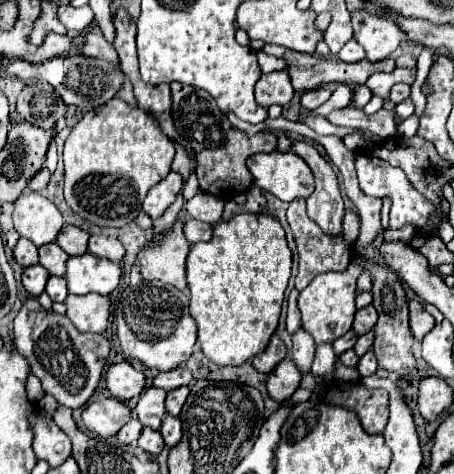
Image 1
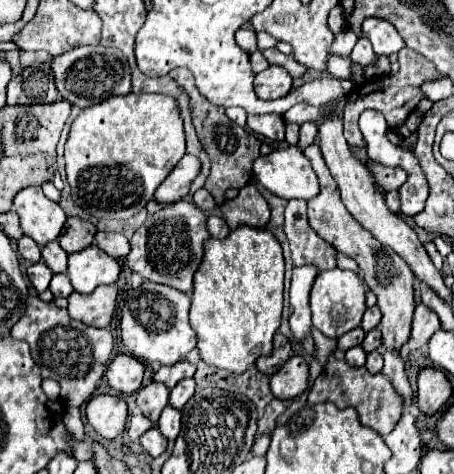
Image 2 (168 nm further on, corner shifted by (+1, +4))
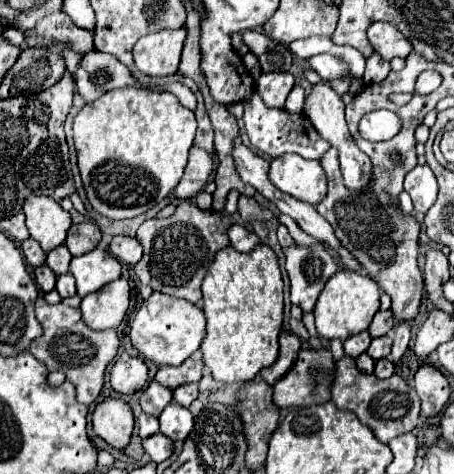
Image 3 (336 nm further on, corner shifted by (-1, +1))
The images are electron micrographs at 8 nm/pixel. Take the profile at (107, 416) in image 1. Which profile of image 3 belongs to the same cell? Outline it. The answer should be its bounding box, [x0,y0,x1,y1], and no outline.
[93,400,135,450]

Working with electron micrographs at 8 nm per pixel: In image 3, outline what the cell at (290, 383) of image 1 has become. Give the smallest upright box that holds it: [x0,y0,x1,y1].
[273,350,335,408]

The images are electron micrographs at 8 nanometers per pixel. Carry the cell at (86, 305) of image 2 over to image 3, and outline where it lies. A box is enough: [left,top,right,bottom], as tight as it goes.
[81,278,131,330]

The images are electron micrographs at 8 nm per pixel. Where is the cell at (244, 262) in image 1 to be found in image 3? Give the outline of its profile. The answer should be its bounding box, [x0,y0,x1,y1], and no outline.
[201,244,283,382]

